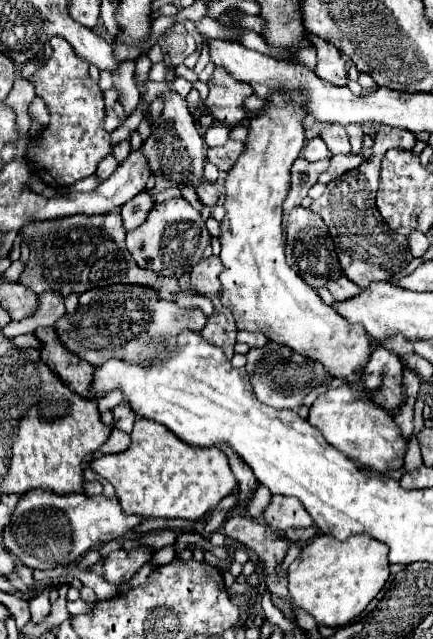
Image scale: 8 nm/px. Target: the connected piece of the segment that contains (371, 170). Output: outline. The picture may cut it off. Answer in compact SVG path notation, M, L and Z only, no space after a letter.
M381 126L375 136L373 158L365 160L359 168L355 168L355 172L345 172L343 176L335 178L331 184L327 184L327 190L323 192L323 196L311 204L311 210L317 212L329 228L343 276L347 276L359 288L367 288L369 282L391 280L391 276L401 272L413 260L413 256L409 254L405 236L391 232L385 226L385 222L381 220L377 212L373 198L377 192L377 184L379 184L379 162L383 154L389 148L409 150L415 142L417 140L413 132L391 128L391 126Z

